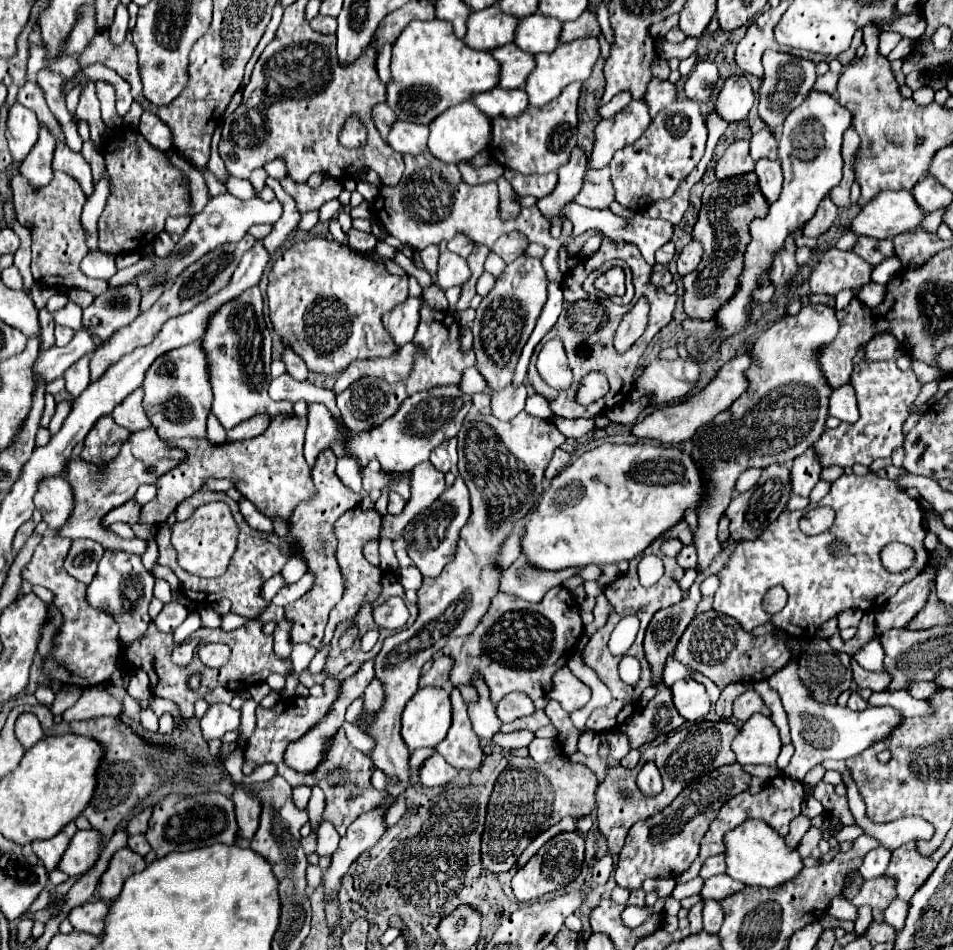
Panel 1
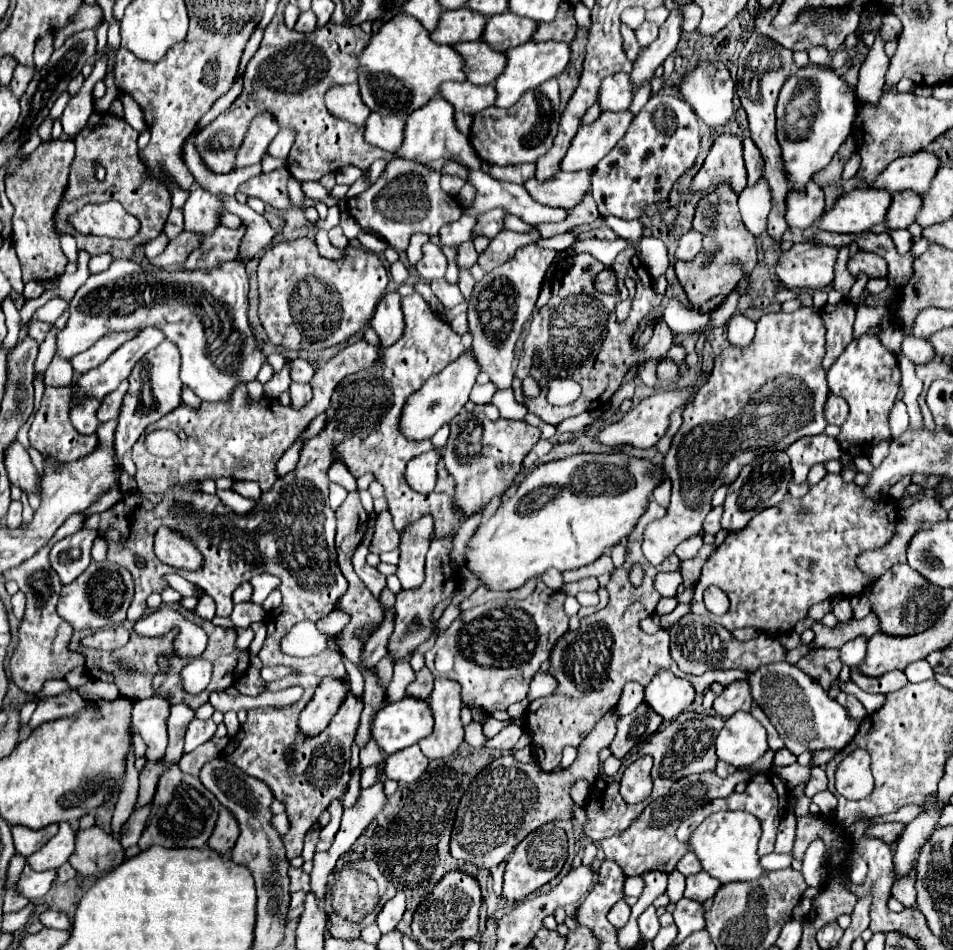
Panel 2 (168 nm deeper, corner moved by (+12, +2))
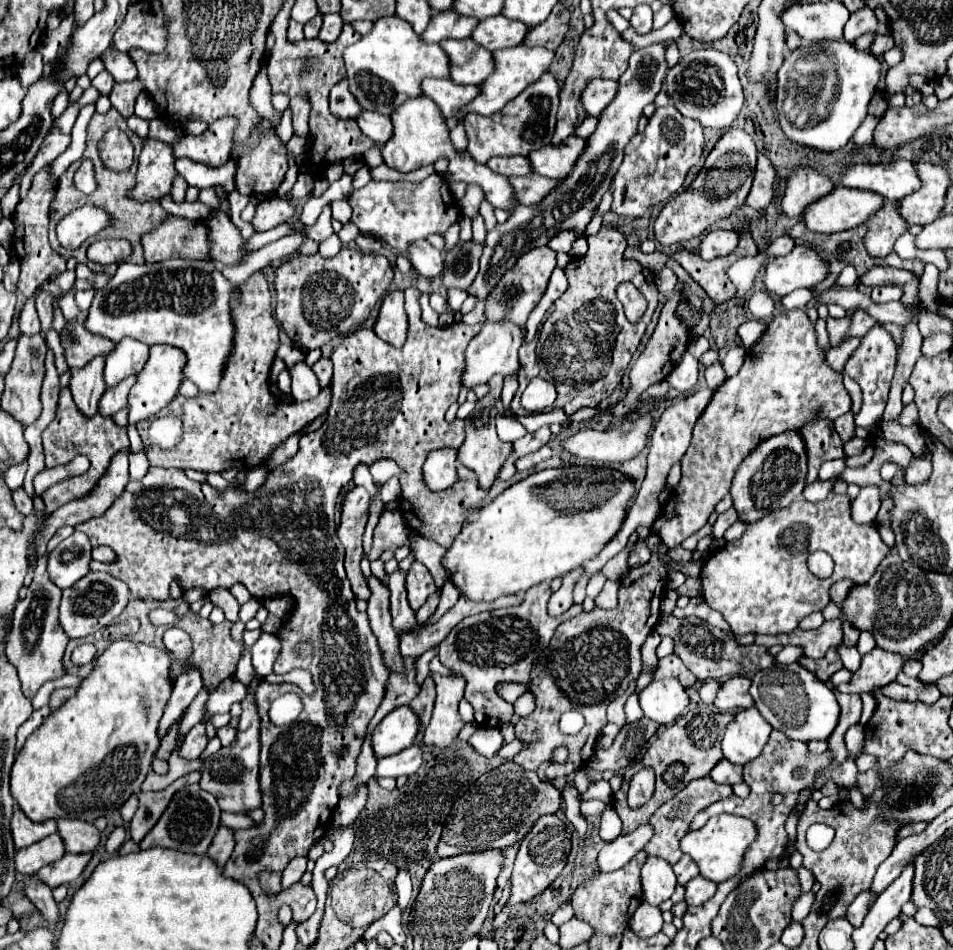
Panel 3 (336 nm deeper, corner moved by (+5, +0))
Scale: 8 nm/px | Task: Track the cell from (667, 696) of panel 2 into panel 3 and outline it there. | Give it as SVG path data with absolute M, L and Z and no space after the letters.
M677 678L653 680L639 692L639 706L649 720L669 724L687 708L689 698Z

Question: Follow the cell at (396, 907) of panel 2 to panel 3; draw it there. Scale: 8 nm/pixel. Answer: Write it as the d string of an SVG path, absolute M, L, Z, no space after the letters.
M407 868L397 872L395 886L397 886L397 892L399 892L399 906L405 908L409 904L409 900L411 900L411 878L409 878L409 870Z

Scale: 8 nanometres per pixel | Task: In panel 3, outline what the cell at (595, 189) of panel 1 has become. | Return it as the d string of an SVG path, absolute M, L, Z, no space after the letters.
M539 174L509 178L509 182L511 182L511 186L515 186L515 198L519 198L519 204L541 202L557 184L553 178L545 178Z

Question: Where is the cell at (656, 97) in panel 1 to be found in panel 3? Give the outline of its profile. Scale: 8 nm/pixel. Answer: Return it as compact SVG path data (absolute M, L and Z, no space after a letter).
M593 78L581 92L581 104L589 116L599 116L601 110L615 98L617 82L605 78Z

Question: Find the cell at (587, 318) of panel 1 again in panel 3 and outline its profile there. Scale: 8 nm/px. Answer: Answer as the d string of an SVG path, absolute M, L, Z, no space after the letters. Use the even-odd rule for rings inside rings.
M607 225L602 227L597 234L587 236L587 242L589 242L587 254L583 258L571 260L565 266L565 274L569 278L569 288L567 288L567 292L559 300L553 302L553 308L549 308L549 312L545 314L545 320L543 320L545 324L541 322L541 326L539 326L537 344L535 342L523 344L521 350L519 350L519 362L521 362L521 368L519 368L519 388L517 388L515 398L511 402L511 410L515 414L525 414L525 410L519 404L519 398L521 398L523 390L525 390L525 386L529 384L529 380L537 378L537 376L547 380L547 382L551 382L551 384L555 384L557 394L559 394L557 408L563 408L567 416L575 414L581 408L595 408L595 406L599 406L599 402L609 398L611 392L621 384L623 372L629 366L631 356L639 348L641 338L643 338L643 334L645 334L645 330L647 330L647 326L651 322L651 316L653 316L653 312L657 308L659 290L657 290L657 284L655 284L655 274L651 270L643 268L635 260L625 260L624 252L628 244L624 233L615 226ZM623 280L631 280L645 294L645 298L649 300L649 308L647 308L643 320L637 326L627 322L627 318L623 314L623 306L621 306L621 302L615 296L615 288Z

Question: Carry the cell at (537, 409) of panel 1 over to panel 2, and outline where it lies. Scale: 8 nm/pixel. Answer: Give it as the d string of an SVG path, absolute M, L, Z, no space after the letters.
M506 388L506 390L500 390L494 394L494 398L490 400L494 406L498 406L502 418L514 418L514 420L522 420L528 410L524 404L518 404L514 400L514 390L512 388Z

